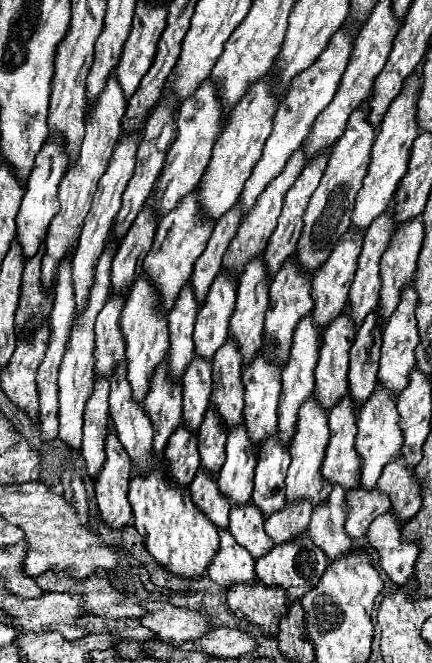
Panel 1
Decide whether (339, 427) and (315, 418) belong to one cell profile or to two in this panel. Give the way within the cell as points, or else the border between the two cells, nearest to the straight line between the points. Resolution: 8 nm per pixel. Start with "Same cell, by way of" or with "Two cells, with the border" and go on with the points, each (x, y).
Two cells, with the border (328, 412), (329, 442), (326, 446), (325, 458), (322, 462), (320, 472), (322, 473), (322, 476), (327, 481), (330, 481), (333, 485)

